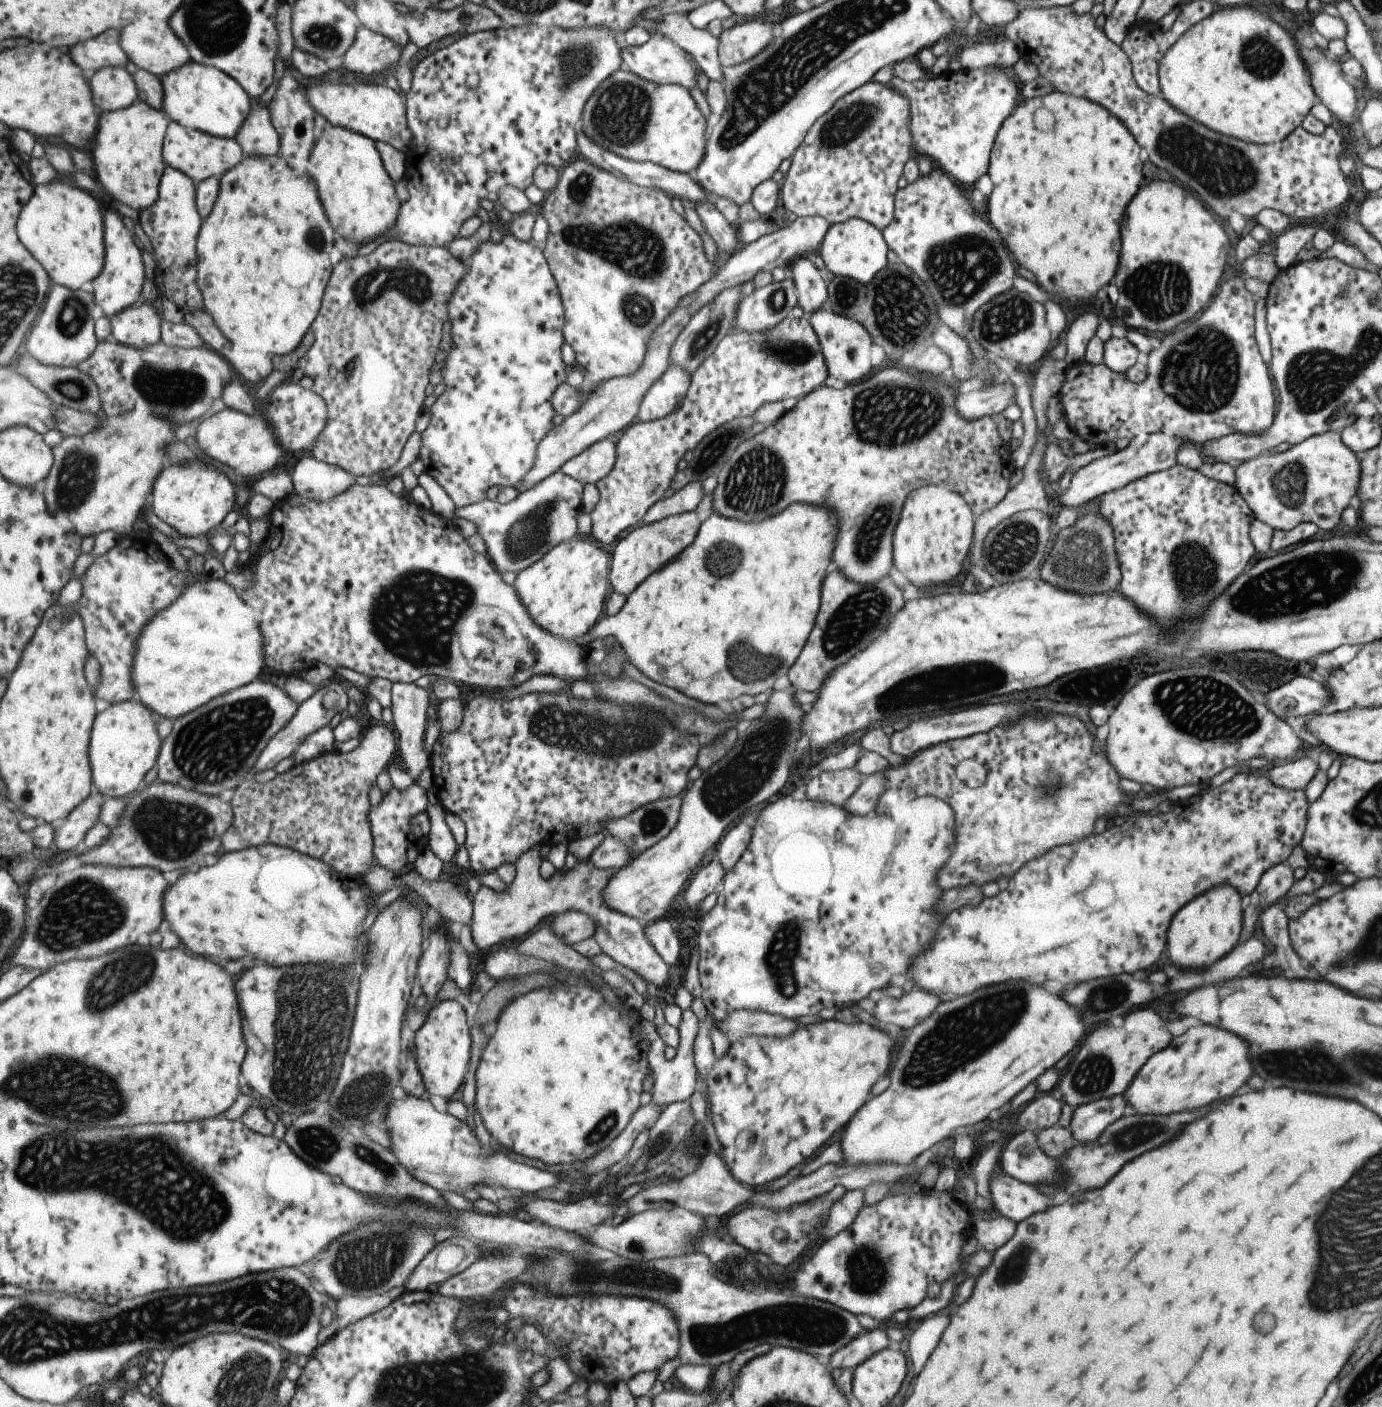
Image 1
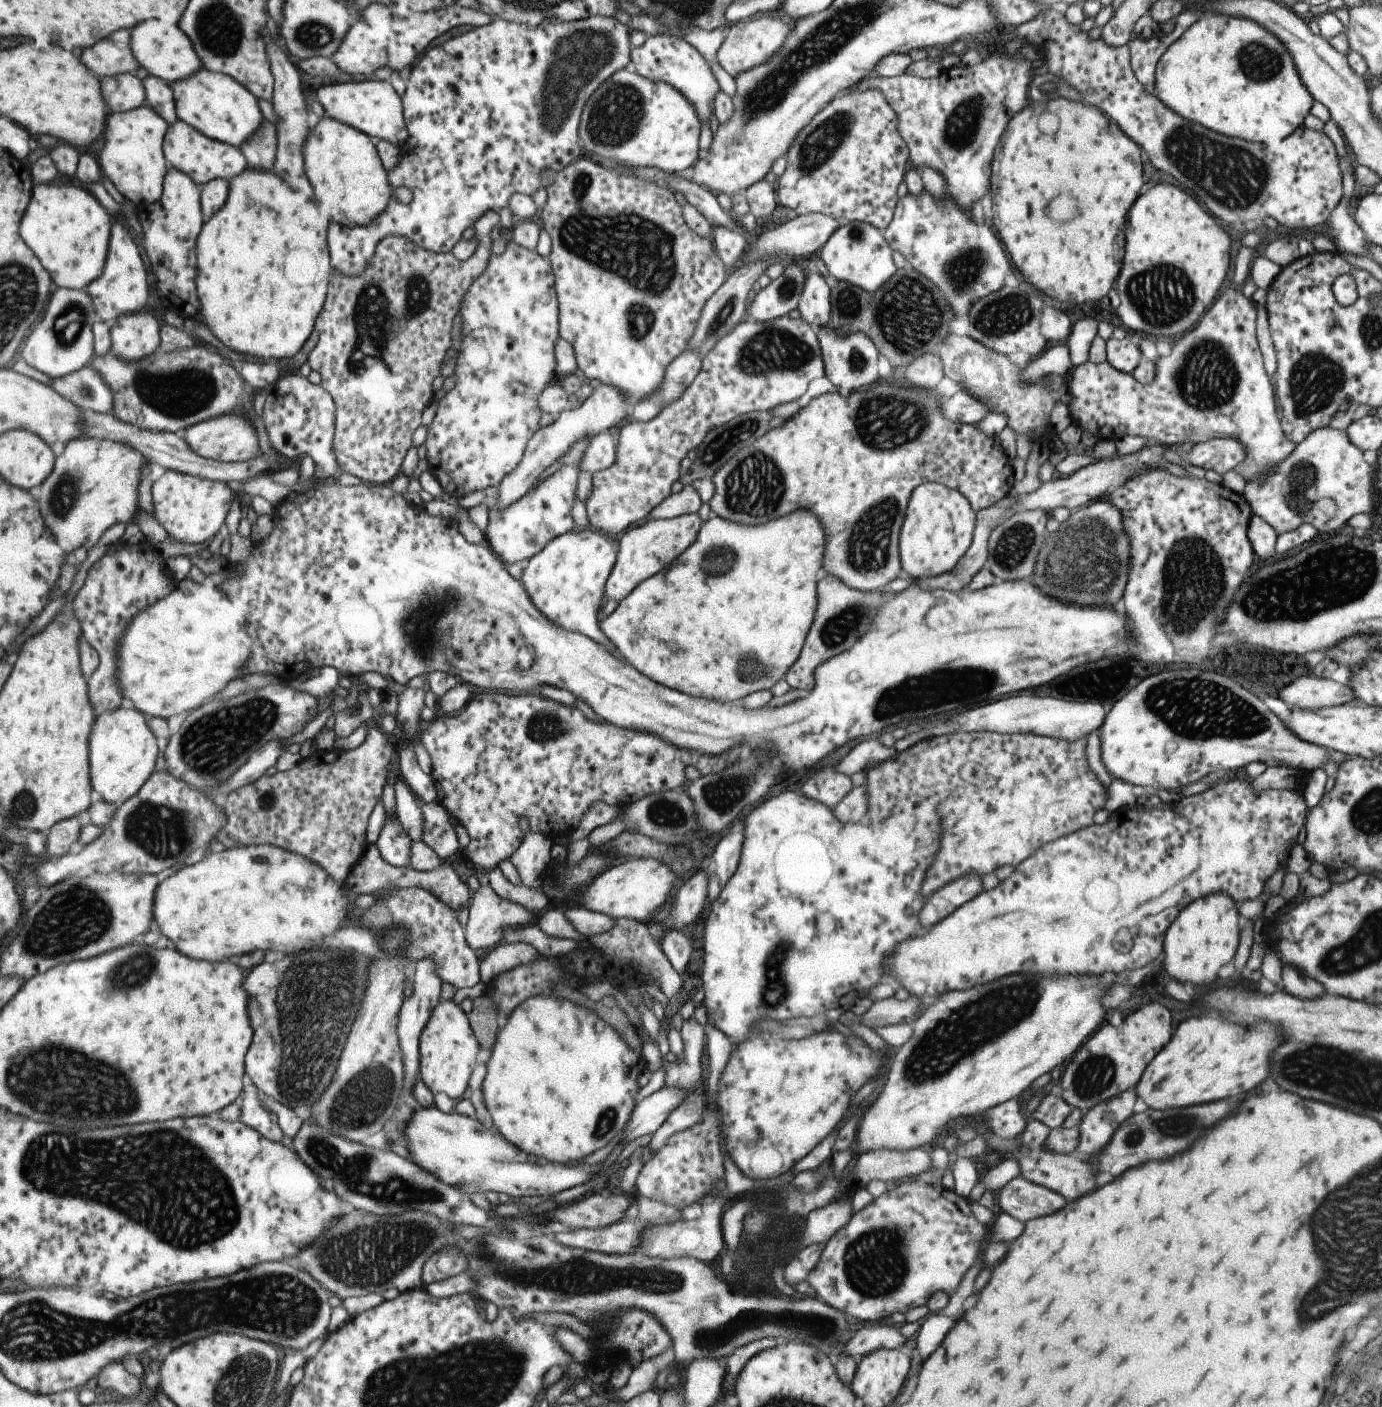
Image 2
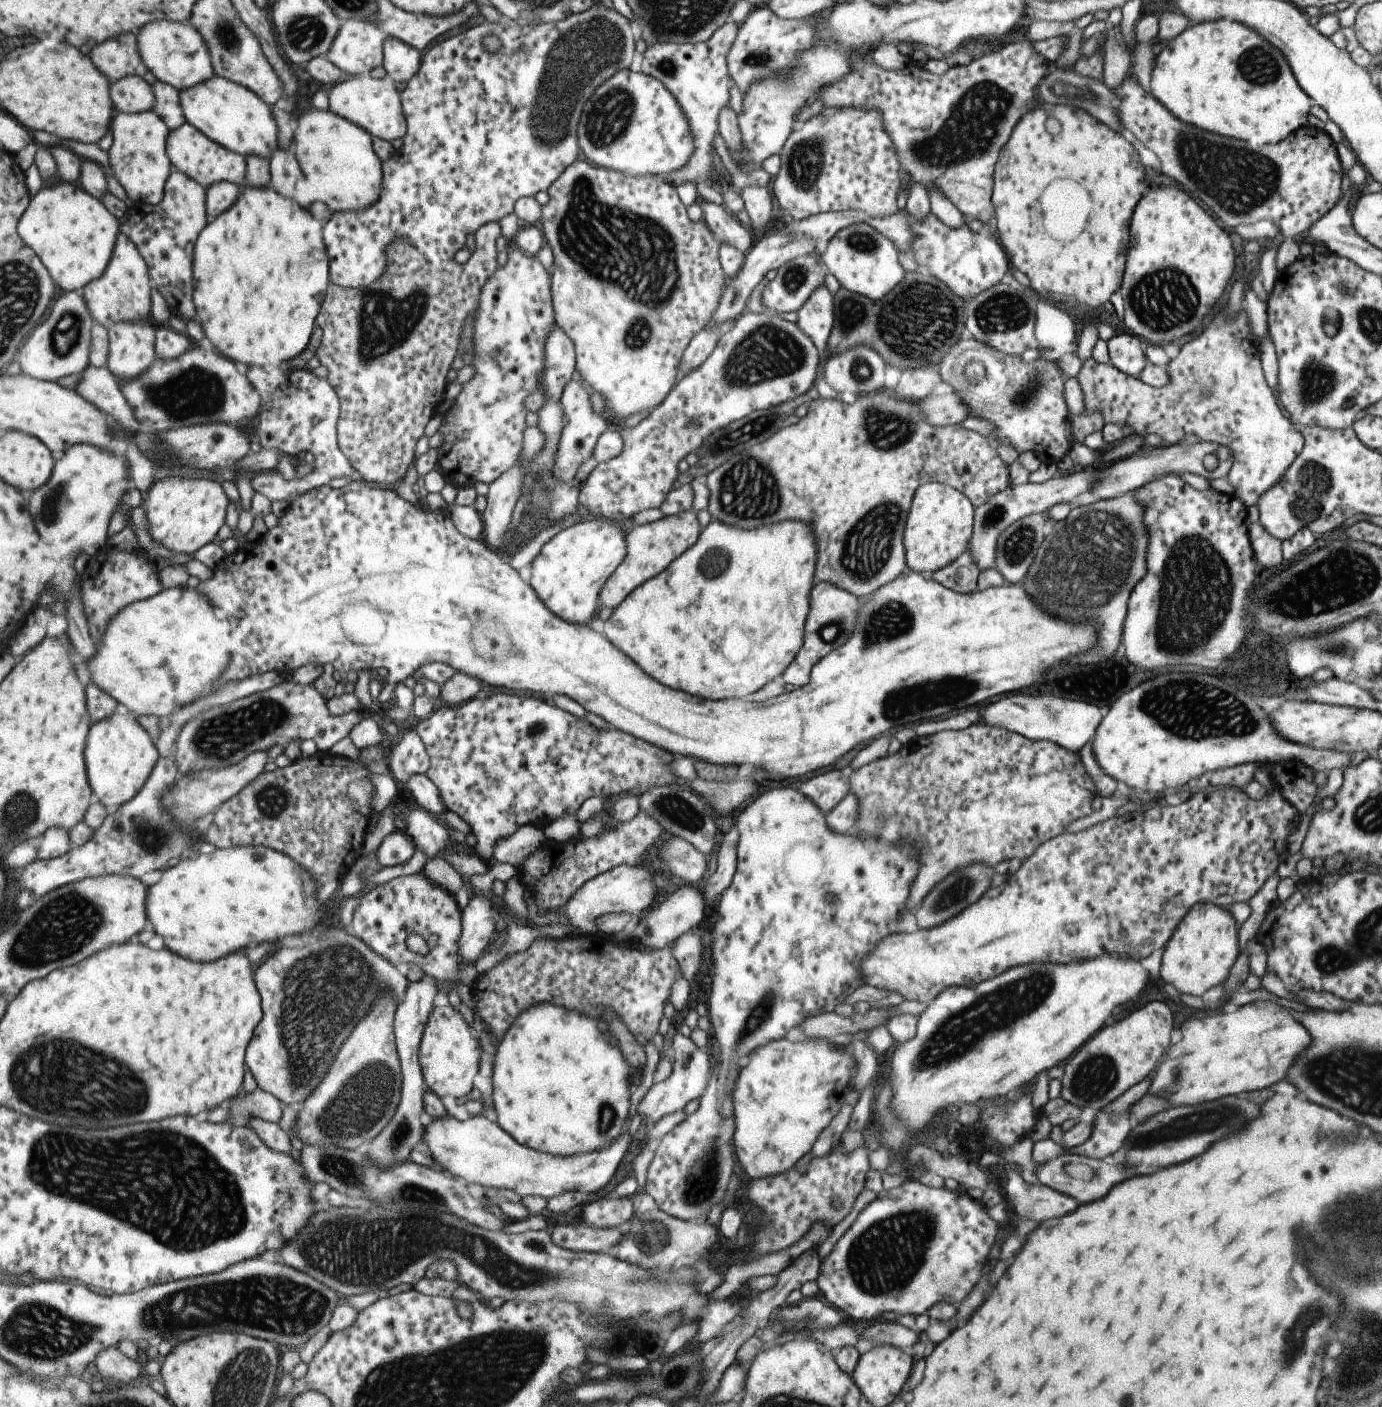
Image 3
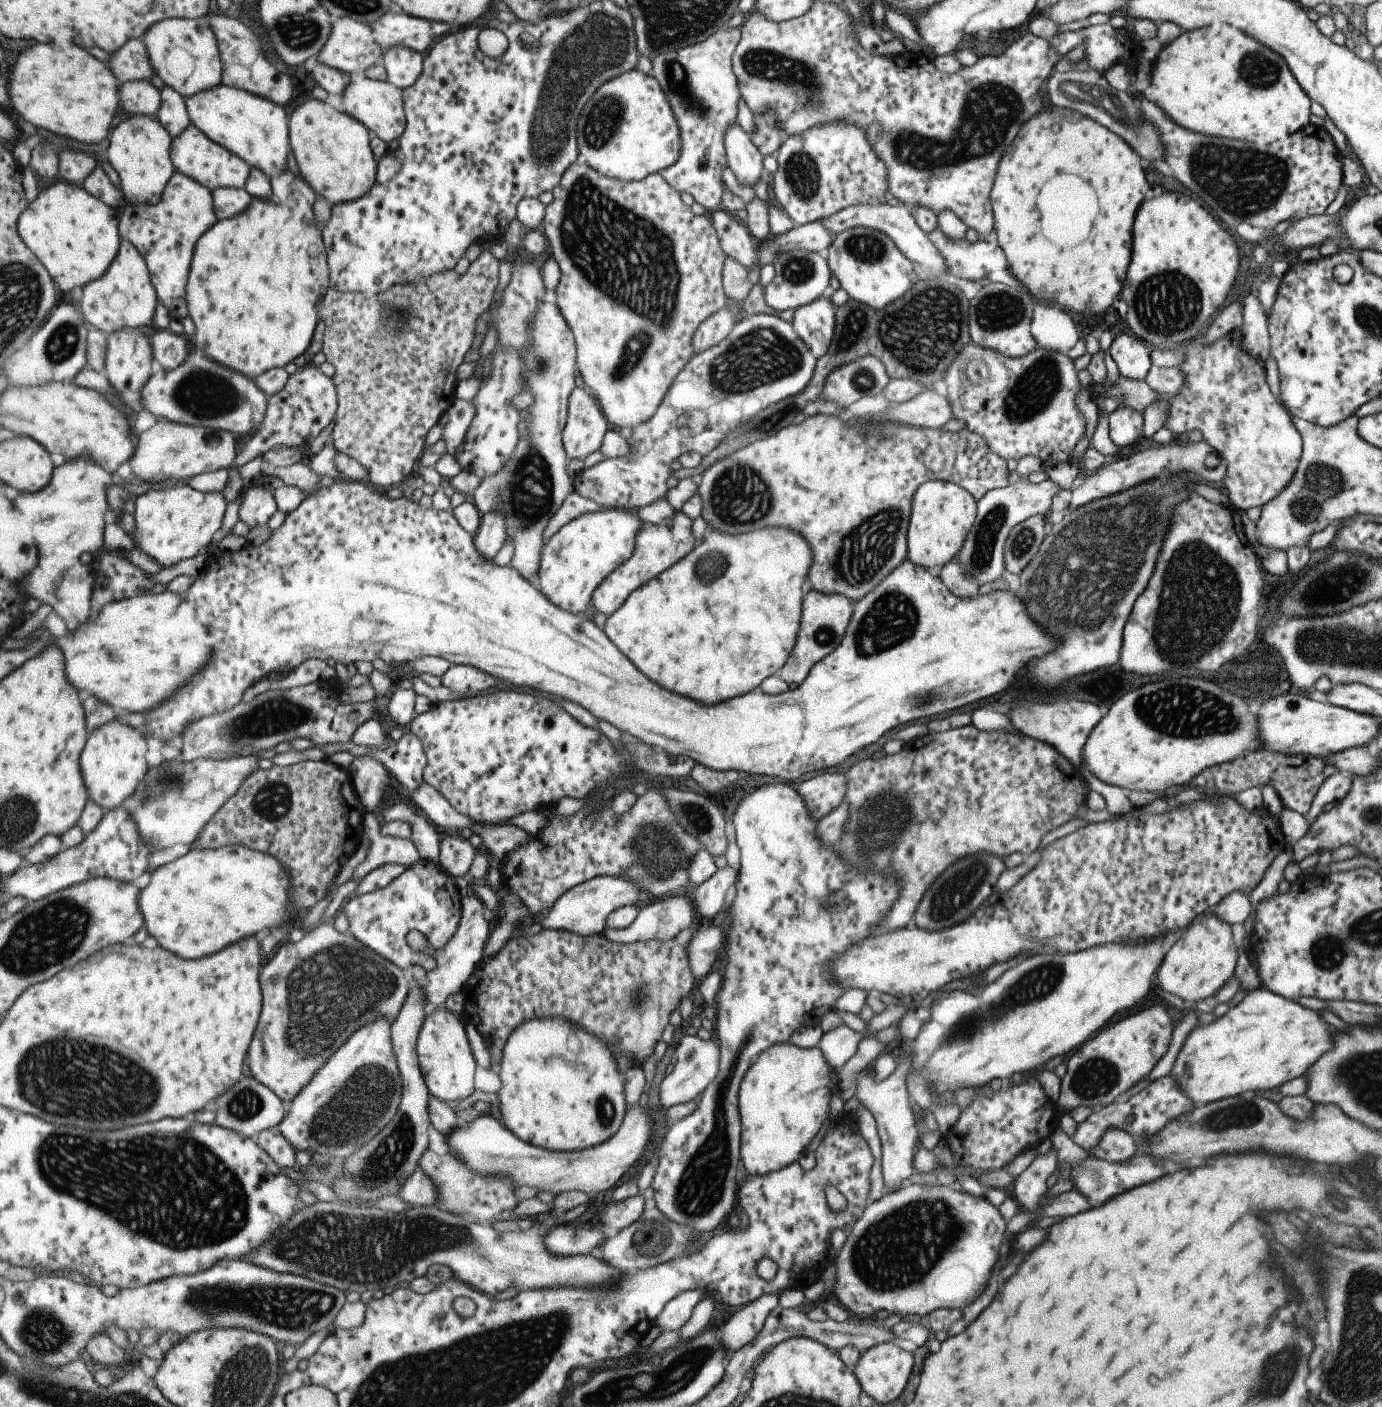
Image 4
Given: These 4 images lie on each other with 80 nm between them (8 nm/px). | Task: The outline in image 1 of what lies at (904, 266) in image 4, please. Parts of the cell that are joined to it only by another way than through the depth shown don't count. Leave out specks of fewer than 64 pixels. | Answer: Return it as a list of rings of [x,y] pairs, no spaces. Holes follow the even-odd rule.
[[[848,218],[840,223],[833,223],[822,236],[819,252],[825,268],[835,277],[847,277],[867,284],[883,267],[886,267],[888,246],[881,231],[860,218]]]

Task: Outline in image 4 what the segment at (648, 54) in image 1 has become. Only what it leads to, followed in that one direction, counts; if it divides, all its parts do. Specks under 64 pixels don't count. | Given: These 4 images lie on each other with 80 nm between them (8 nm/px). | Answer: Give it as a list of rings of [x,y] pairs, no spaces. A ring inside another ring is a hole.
[[[723,27],[703,42],[650,58],[651,76],[661,87],[678,124],[680,154],[671,166],[659,171],[663,180],[679,194],[688,192],[706,213],[720,208],[725,189],[720,172],[726,166],[723,133],[736,122],[740,94],[731,68],[731,55],[740,37],[740,27]]]

